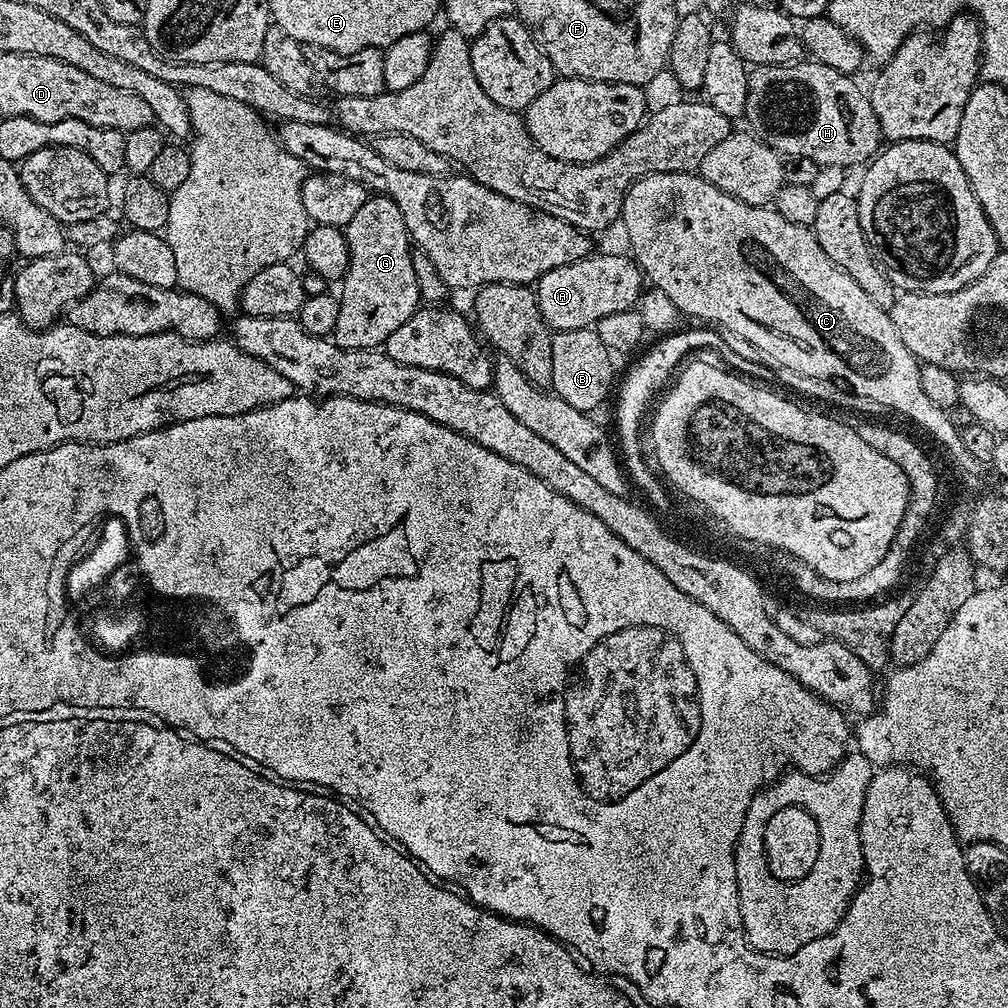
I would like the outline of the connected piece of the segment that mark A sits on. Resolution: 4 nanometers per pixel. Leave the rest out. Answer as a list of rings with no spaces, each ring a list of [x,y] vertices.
[[[612,252],[596,255],[589,254],[566,266],[558,266],[558,270],[550,270],[536,281],[536,305],[549,328],[556,332],[592,328],[606,318],[606,314],[637,307],[642,273],[636,261],[627,255],[615,256]]]

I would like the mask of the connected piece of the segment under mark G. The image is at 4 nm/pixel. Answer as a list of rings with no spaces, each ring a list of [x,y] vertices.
[[[372,194],[342,231],[348,243],[348,269],[342,281],[344,293],[338,296],[338,322],[331,339],[343,348],[380,348],[422,304],[406,222],[398,202]]]

